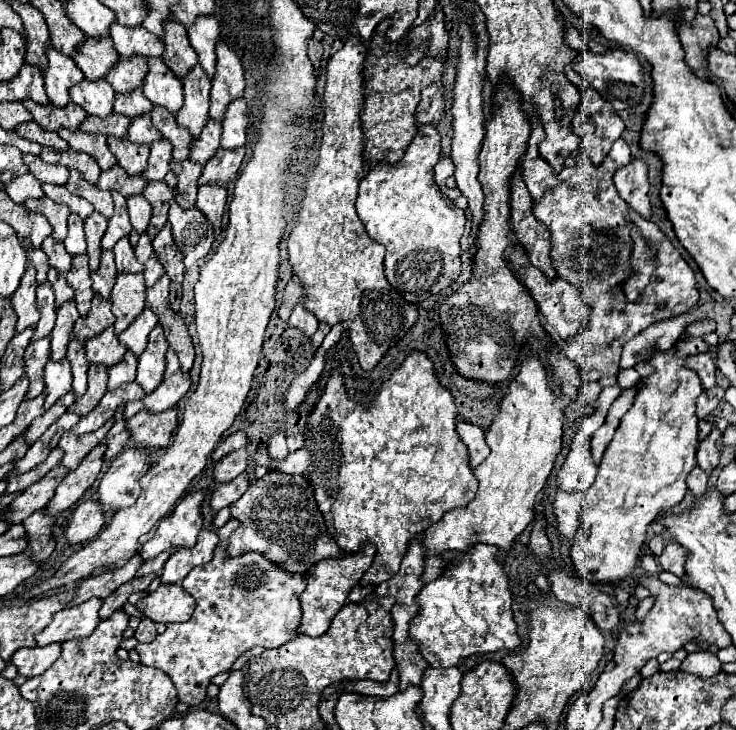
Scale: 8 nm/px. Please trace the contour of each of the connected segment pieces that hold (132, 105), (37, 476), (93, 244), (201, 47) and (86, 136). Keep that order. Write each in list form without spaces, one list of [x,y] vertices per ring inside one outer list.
[[[133,89],[131,93],[115,93],[115,105],[113,111],[115,113],[123,113],[129,119],[141,115],[141,113],[151,113],[153,105],[151,101],[147,101],[147,97],[143,97],[141,89]]]
[[[55,447],[55,449],[49,453],[49,457],[47,457],[41,465],[37,465],[35,469],[31,469],[31,471],[27,471],[27,473],[19,473],[19,475],[9,477],[7,493],[17,493],[17,491],[27,489],[29,485],[41,481],[41,479],[43,479],[43,477],[45,477],[59,461],[61,461],[61,457],[63,457],[63,451],[61,451],[59,447]]]
[[[91,213],[85,219],[85,239],[87,239],[87,255],[89,255],[89,267],[95,271],[99,267],[99,255],[101,255],[101,237],[105,235],[107,219],[101,213]]]
[[[201,17],[201,21],[195,21],[191,29],[187,29],[187,37],[191,47],[195,49],[199,57],[199,65],[207,71],[209,77],[215,73],[215,43],[219,41],[219,25],[215,17]]]
[[[59,129],[57,131],[61,139],[65,139],[69,143],[69,147],[73,147],[75,151],[83,151],[87,155],[91,155],[101,169],[111,169],[117,161],[115,155],[109,151],[107,141],[101,133],[83,133],[83,131],[71,131],[71,129]]]

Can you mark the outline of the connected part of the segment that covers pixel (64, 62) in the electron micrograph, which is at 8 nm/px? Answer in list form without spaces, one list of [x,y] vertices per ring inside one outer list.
[[[47,47],[47,69],[43,71],[45,93],[55,107],[69,103],[69,87],[83,81],[83,71],[71,61],[71,57]]]

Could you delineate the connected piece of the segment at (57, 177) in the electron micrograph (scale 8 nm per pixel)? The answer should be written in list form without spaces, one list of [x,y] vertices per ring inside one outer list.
[[[23,155],[23,163],[43,183],[55,183],[55,185],[65,185],[67,183],[69,169],[63,167],[63,165],[43,163],[37,155]]]

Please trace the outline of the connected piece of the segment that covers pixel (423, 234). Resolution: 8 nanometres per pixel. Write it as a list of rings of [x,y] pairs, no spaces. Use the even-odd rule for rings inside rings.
[[[433,125],[417,131],[411,147],[395,165],[375,165],[359,183],[357,213],[365,233],[385,245],[387,281],[409,301],[421,303],[447,289],[461,273],[459,239],[465,231],[465,213],[449,201],[433,181],[441,137]]]

